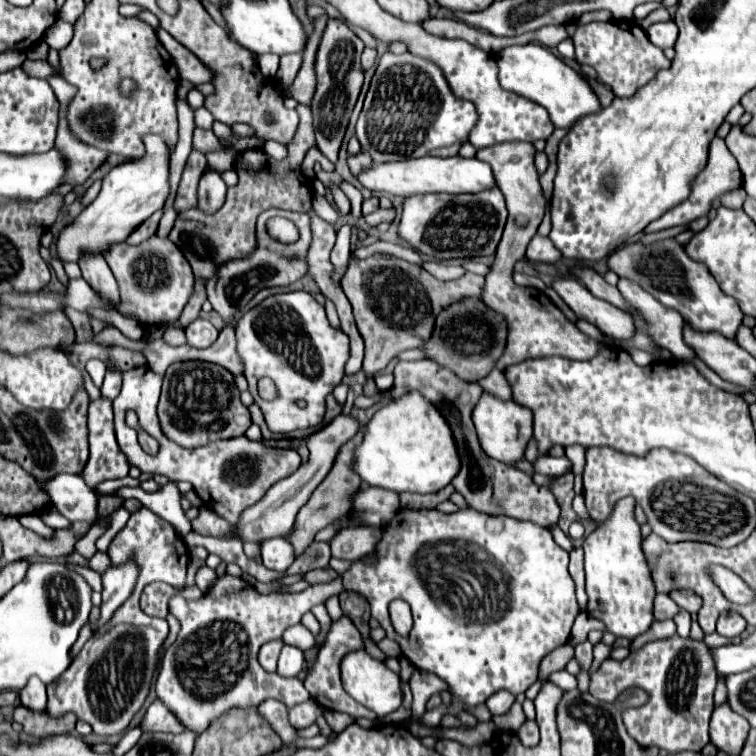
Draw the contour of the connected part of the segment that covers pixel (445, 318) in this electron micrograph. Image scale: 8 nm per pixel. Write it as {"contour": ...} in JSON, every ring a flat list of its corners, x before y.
{"contour":[[467,298,467,300,459,300,459,302,451,304,449,308,445,308,439,314,435,332,425,342,423,350,427,352,427,356,431,360,453,370,459,378,477,382,493,370,497,358,503,354,505,340,507,340,505,318,501,314,489,310,481,300]]}

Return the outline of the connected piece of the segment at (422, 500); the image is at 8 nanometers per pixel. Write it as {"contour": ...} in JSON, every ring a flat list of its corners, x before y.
{"contour":[[449,484,445,490,435,492,435,494,399,494,401,500,401,508,411,508,411,510,419,510,419,508,435,508,439,502,447,500,453,494,453,486]]}

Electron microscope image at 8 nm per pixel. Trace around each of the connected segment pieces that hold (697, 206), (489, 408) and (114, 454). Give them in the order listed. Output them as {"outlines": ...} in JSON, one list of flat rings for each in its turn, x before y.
{"outlines":[[[713,138,711,142,711,150,709,150,709,162,707,166,701,170,701,174,695,178,693,182,693,190,691,190,691,196,689,196,689,202,683,202,683,204,677,204,675,208,667,210,659,220,651,222,647,228,645,228,645,234,651,234,651,232,659,232,659,230,665,230,665,228,671,228,671,226,679,226,679,224,689,224,701,216,707,216,707,212,711,210,713,202,723,196,725,192,731,192,731,190,737,190,743,186,743,176,739,172,739,164,735,160,735,156,727,150,725,142,721,138]],[[483,392,483,396,479,398,475,410,473,410,473,422,477,428,477,436,481,442,481,448,487,456,491,456,493,460,499,460,503,464,515,464,519,460,523,460,525,456,525,448,533,436,533,416,531,410,525,406,515,404,513,400,503,402,487,392]],[[99,396,89,402,87,410,87,428,89,428,89,460,83,470,83,480,89,488,111,478,125,478,129,472,127,456,119,452,119,444,113,432,113,410,111,400]]]}

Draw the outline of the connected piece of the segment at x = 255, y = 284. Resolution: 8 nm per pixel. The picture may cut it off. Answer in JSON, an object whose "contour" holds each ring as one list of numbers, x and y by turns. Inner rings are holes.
{"contour":[[269,208,257,218,257,244,259,248,255,248,255,252,247,256,247,260,231,260,231,264,223,264,223,268,219,268,219,276,215,276,215,280,207,280,207,300,213,304,213,310,217,310,223,318,231,318,263,286,289,286,305,276,307,262,303,260,303,256,307,256,307,248,311,246,311,218,301,212],[271,216,291,216,291,220,297,224,301,238,295,244,279,244,277,240,273,240,265,230,265,222]]}

